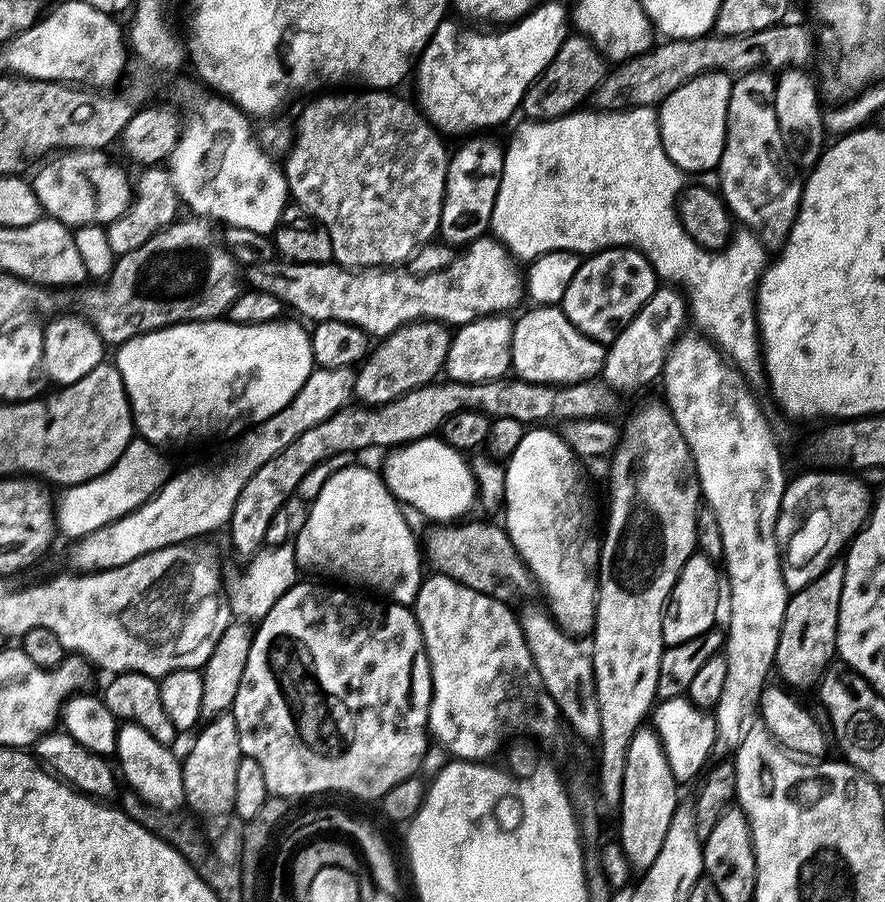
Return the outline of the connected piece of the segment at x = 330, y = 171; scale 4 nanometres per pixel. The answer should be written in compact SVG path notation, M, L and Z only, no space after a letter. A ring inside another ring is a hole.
M344 90L339 94L320 94L317 100L312 100L300 112L300 117L294 124L294 135L287 149L288 161L282 164L284 176L288 180L288 191L291 199L301 208L305 208L318 222L326 226L330 234L332 260L342 268L359 270L361 268L383 268L403 266L419 253L420 249L429 243L431 236L435 237L440 230L440 215L446 190L446 170L448 169L449 149L444 149L441 133L430 123L427 116L411 99L403 100L392 90Z

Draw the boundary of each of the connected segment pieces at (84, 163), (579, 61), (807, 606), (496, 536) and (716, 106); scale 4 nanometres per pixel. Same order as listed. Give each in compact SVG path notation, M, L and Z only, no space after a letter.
M73 148L49 155L43 161L45 164L30 176L32 189L34 194L38 194L41 209L49 217L67 224L72 230L83 228L86 224L107 226L113 224L122 214L126 214L128 205L132 202L134 188L130 183L130 176L128 180L127 174L107 156L108 154L107 151L94 148Z
M579 34L565 36L562 46L558 50L558 54L554 54L550 66L546 66L546 70L542 70L539 78L526 90L522 105L522 112L525 112L523 115L529 120L553 120L559 116L568 116L583 105L580 104L583 100L587 101L591 97L602 82L605 71L606 57L594 47L588 37Z
M833 562L818 578L809 580L801 592L791 593L780 631L776 651L775 671L789 689L808 688L820 680L824 671L833 663L838 630L838 606L842 602L843 563Z
M470 522L438 524L424 541L425 559L436 566L435 571L454 578L487 596L502 599L507 604L516 600L532 600L541 595L540 584L517 553L508 532L499 524Z
M703 72L674 90L658 105L663 155L684 172L719 169L726 142L726 122L733 77L727 72Z

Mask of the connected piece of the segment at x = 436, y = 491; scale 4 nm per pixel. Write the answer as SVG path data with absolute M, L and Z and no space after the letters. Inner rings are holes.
M425 438L413 440L412 443L397 446L387 453L382 467L382 475L388 488L401 505L409 509L417 508L426 519L431 522L456 522L467 517L467 512L471 510L472 504L477 503L478 491L476 489L476 478L472 473L471 463L466 459L465 453L456 451L445 442L443 438Z

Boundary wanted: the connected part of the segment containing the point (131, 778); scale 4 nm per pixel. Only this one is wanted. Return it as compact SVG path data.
M124 722L119 725L119 730L116 747L118 749L118 761L120 760L118 772L123 783L125 780L131 791L160 811L179 813L186 804L184 769L181 757L179 755L176 757L172 753L173 749L167 744L158 742L158 738L150 738L150 734L146 734L146 730L142 730L142 726Z

